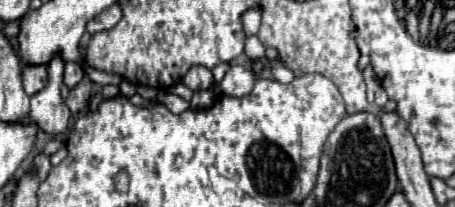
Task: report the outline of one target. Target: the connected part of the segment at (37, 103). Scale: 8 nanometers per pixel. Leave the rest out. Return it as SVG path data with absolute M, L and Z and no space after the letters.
M56 54L48 64L48 82L30 100L30 118L50 134L60 134L68 128L70 110L66 106L68 86L64 84L64 60Z

